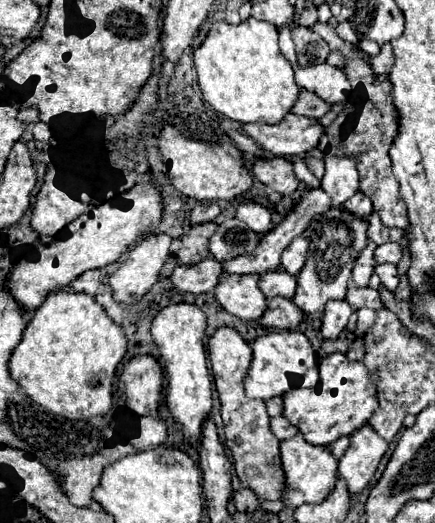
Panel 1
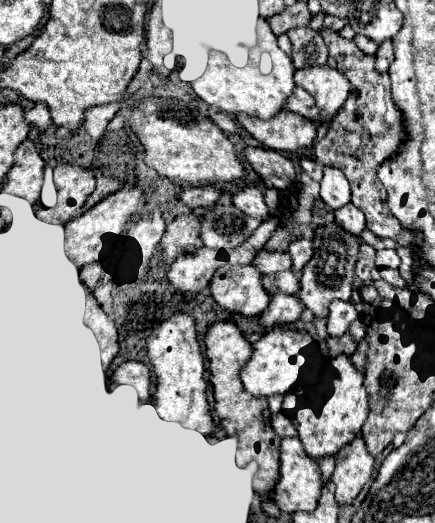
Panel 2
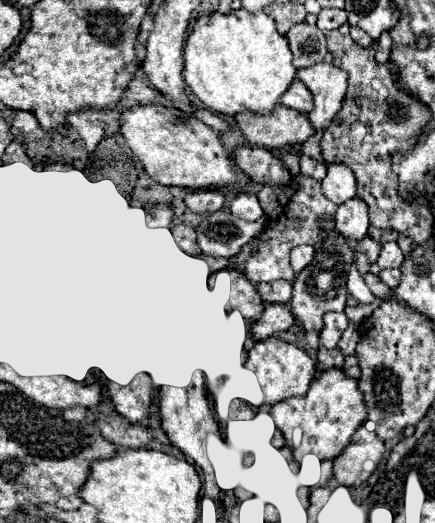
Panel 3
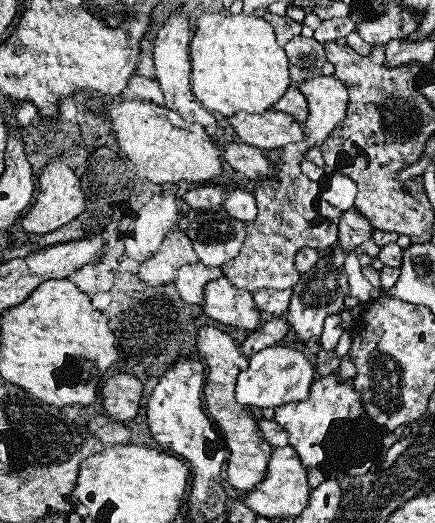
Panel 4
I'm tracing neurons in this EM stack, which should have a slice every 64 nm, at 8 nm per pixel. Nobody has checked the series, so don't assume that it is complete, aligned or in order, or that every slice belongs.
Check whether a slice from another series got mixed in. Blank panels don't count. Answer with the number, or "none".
none

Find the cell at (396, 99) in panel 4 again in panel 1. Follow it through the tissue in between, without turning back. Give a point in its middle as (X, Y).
(365, 130)

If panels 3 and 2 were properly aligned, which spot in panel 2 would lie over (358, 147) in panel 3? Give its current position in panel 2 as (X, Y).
(353, 158)

